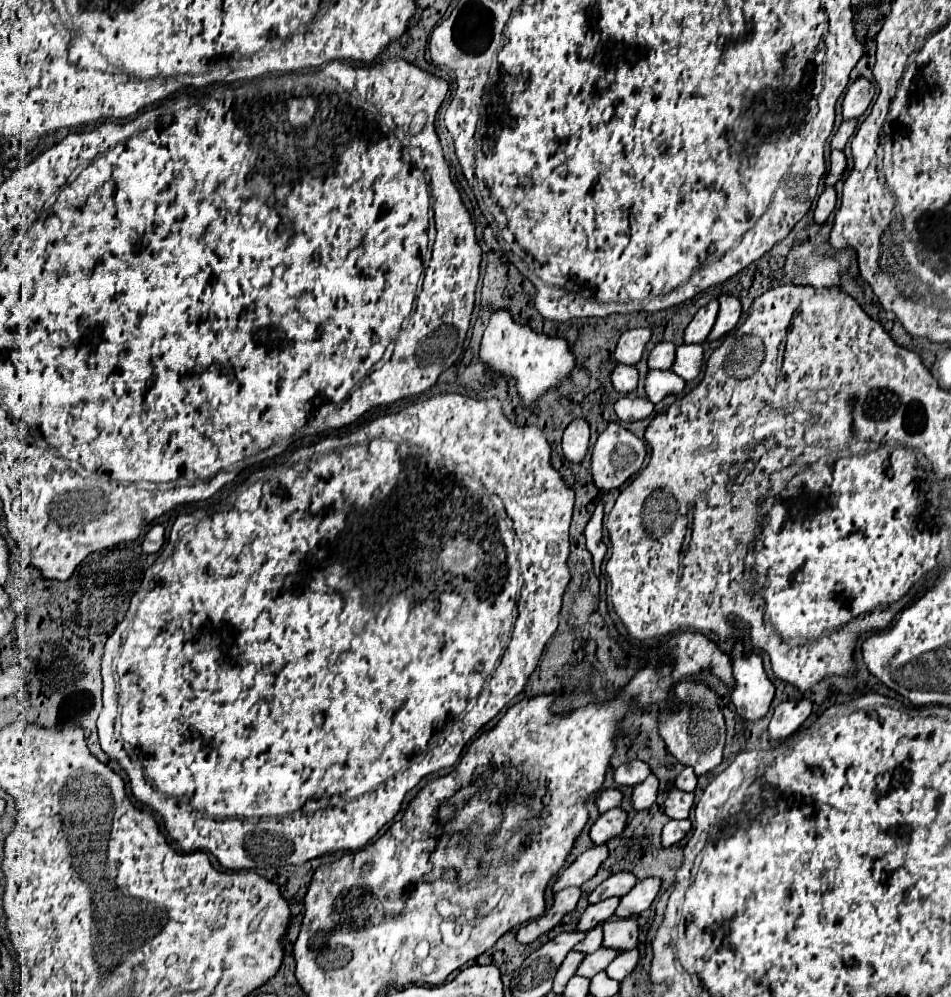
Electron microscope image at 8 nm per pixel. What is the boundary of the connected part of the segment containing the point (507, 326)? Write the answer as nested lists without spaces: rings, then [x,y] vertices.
[[[506,310],[492,314],[490,324],[480,344],[480,360],[488,366],[488,372],[498,372],[516,380],[516,388],[526,406],[532,406],[546,390],[556,386],[574,368],[574,354],[566,340],[536,334],[528,326],[516,324]]]

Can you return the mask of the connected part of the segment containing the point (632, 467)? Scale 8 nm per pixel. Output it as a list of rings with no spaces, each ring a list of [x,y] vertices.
[[[608,424],[606,430],[598,436],[592,448],[592,456],[590,456],[590,472],[592,472],[594,484],[600,490],[620,488],[626,480],[630,480],[632,476],[640,472],[644,456],[646,456],[646,446],[640,438],[636,438],[630,430],[622,428],[620,424]]]

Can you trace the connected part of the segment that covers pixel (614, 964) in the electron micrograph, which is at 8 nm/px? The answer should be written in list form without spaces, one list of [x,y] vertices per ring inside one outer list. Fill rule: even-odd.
[[[634,948],[634,950],[626,950],[626,952],[622,952],[622,954],[618,954],[610,964],[608,964],[608,968],[604,970],[606,974],[608,974],[608,978],[612,978],[612,980],[624,980],[634,968],[636,968],[636,964],[638,964],[638,950]]]

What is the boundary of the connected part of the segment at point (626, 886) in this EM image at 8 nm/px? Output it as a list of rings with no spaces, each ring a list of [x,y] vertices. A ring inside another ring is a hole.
[[[618,872],[618,874],[612,874],[608,880],[604,880],[602,884],[598,884],[590,896],[588,896],[588,904],[596,904],[600,900],[606,900],[606,898],[612,898],[612,896],[624,896],[628,894],[636,884],[636,876],[630,874],[630,872]]]

